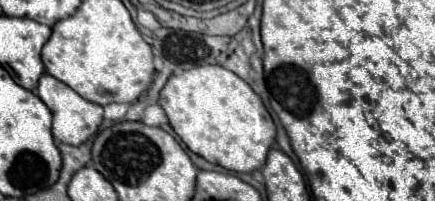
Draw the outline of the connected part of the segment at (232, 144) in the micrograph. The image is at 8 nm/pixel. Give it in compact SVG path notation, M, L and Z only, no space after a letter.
M197 66L185 70L179 76L171 76L161 90L159 106L165 110L171 128L175 134L187 144L187 148L211 164L219 164L231 172L253 172L265 166L267 154L275 142L275 124L263 106L261 98L253 92L253 88L241 80L237 74L221 68L221 66Z

